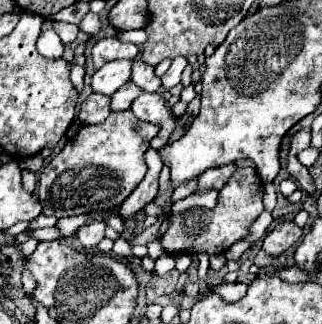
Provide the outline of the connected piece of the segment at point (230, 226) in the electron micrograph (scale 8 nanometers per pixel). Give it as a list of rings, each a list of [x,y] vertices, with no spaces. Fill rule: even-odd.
[[[254,167],[238,169],[228,183],[220,189],[218,203],[212,209],[206,207],[190,207],[188,211],[176,215],[172,219],[170,229],[160,239],[160,245],[168,255],[180,255],[180,253],[206,253],[206,255],[220,255],[226,253],[236,241],[246,239],[250,235],[252,223],[258,219],[258,215],[264,211],[262,207],[262,195],[264,185],[256,173]]]

